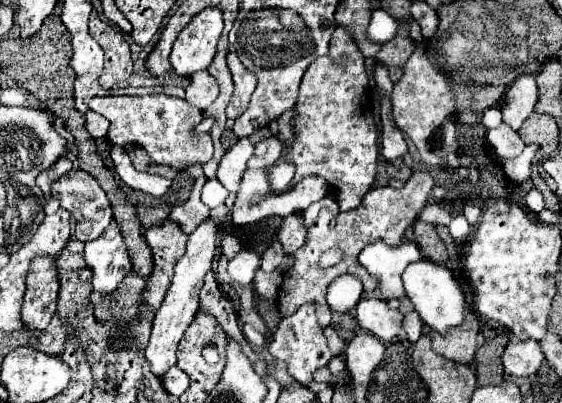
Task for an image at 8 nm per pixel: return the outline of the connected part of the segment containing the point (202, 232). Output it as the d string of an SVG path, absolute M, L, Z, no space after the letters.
M212 220L202 222L188 240L188 248L186 254L178 260L176 270L174 270L174 278L172 278L172 286L168 288L164 302L160 304L160 308L156 310L154 322L152 322L152 334L150 334L150 344L146 346L146 360L150 362L150 370L152 374L156 374L158 378L176 364L176 350L178 350L178 342L184 336L186 328L192 324L196 312L200 310L198 306L198 294L204 282L206 272L210 270L212 258L214 258L214 250L216 250L216 224Z

